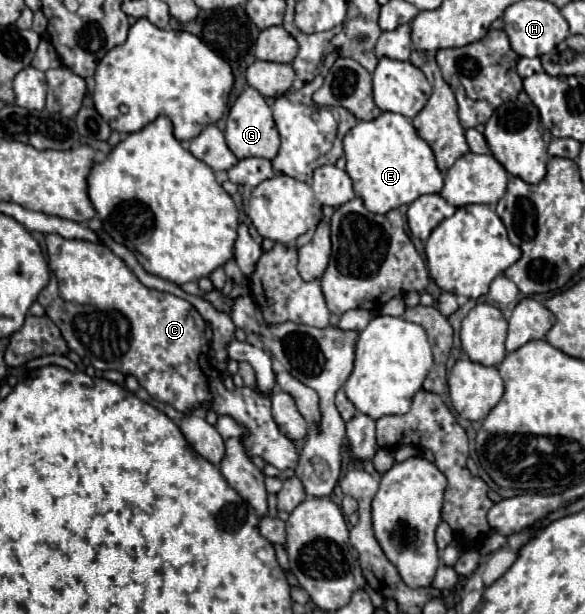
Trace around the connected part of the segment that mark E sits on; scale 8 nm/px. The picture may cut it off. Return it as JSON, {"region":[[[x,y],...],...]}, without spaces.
{"region":[[[381,113],[373,121],[359,121],[343,137],[343,147],[353,189],[363,197],[371,213],[383,215],[395,207],[409,205],[421,195],[439,193],[443,189],[443,175],[429,143],[419,135],[411,119],[399,113]]]}

